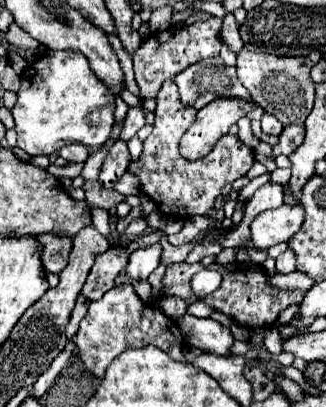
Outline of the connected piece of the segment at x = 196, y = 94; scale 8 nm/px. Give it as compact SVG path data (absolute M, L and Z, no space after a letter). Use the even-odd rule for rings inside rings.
M205 59L189 65L189 69L175 77L175 83L183 105L191 105L195 109L205 107L217 97L239 97L253 103L249 91L237 79L235 67L223 65L221 59Z

